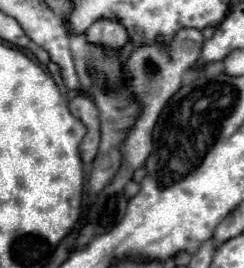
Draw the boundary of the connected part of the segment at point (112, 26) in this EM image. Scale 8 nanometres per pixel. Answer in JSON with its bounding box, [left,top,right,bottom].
[86,19,128,49]

